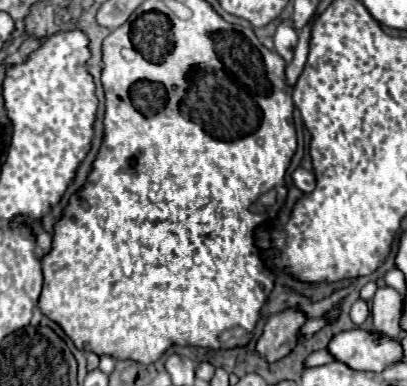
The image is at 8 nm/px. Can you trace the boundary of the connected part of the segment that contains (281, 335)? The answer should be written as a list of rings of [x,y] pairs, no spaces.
[[[293,308],[269,316],[263,334],[255,344],[255,350],[267,362],[277,362],[285,358],[295,348],[297,334],[303,324],[305,324],[305,316]]]

